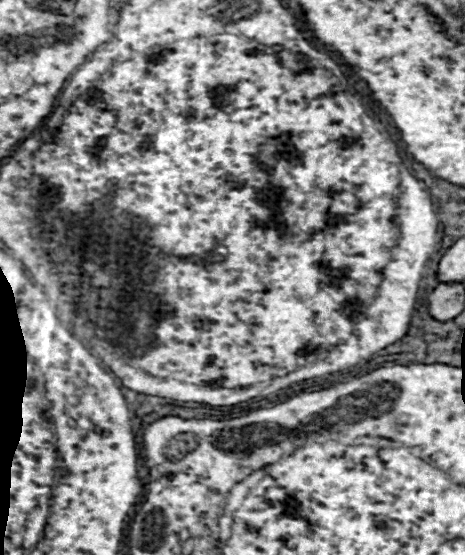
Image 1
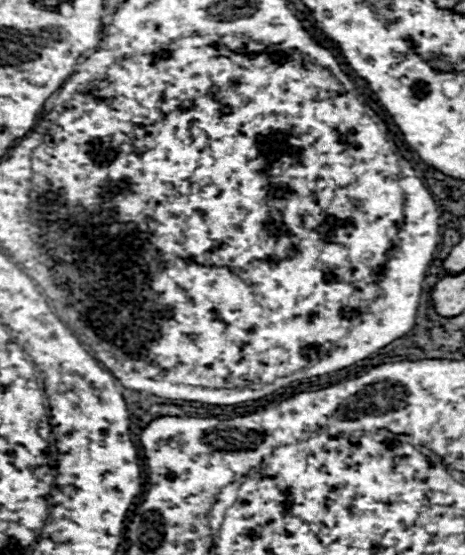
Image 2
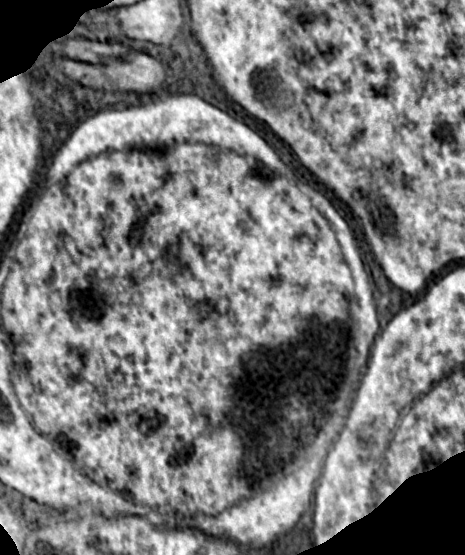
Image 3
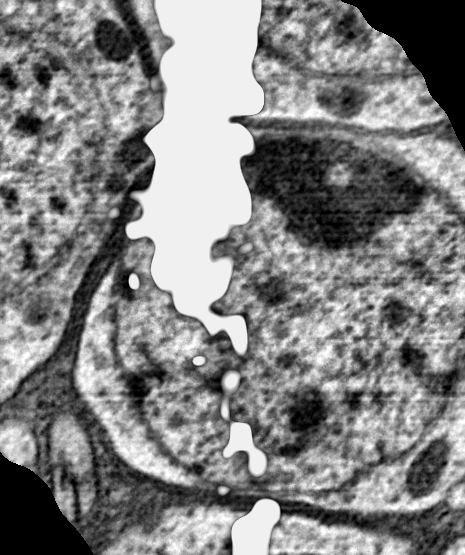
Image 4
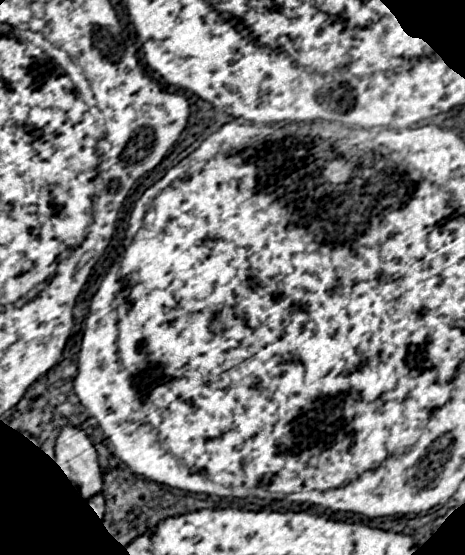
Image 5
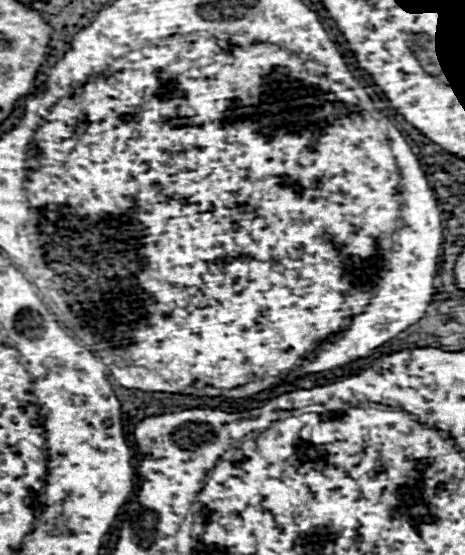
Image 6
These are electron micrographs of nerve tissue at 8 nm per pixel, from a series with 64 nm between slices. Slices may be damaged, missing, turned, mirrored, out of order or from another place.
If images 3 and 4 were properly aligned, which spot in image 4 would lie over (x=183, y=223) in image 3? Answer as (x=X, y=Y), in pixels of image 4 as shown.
(x=196, y=342)

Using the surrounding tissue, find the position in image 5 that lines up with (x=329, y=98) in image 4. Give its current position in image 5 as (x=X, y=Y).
(x=324, y=95)

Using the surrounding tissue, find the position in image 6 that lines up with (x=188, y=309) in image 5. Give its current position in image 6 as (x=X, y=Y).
(x=286, y=289)

